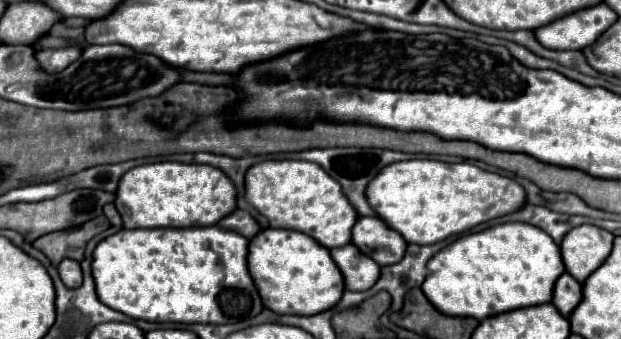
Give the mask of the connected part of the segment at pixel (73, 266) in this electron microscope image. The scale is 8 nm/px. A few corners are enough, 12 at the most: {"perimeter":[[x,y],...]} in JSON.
{"perimeter":[[63,259],[61,281],[69,289],[81,285],[81,267],[73,259]]}

